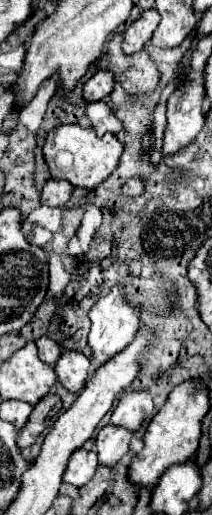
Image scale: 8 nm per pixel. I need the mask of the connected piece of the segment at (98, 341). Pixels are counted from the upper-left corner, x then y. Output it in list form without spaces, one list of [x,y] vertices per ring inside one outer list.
[[[114,286],[114,290],[100,298],[88,312],[88,318],[90,318],[90,332],[88,332],[88,348],[90,348],[90,358],[92,358],[92,364],[94,368],[106,364],[110,358],[114,358],[116,354],[120,354],[120,350],[124,350],[136,336],[138,328],[140,328],[140,322],[138,322],[138,310],[132,308],[124,294],[122,294],[122,288],[120,286]]]

